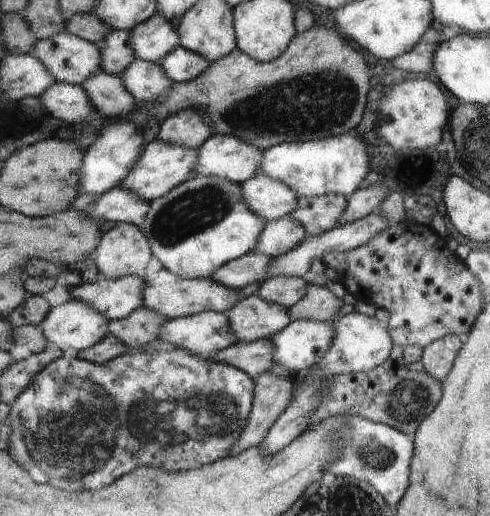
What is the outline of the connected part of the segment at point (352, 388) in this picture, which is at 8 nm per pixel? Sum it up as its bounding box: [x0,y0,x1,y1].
[308,345,442,436]

